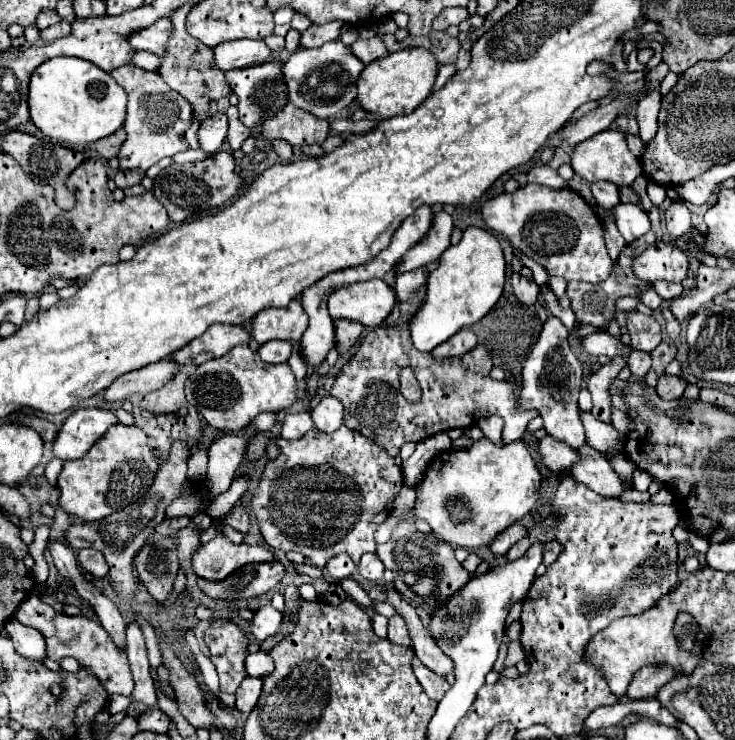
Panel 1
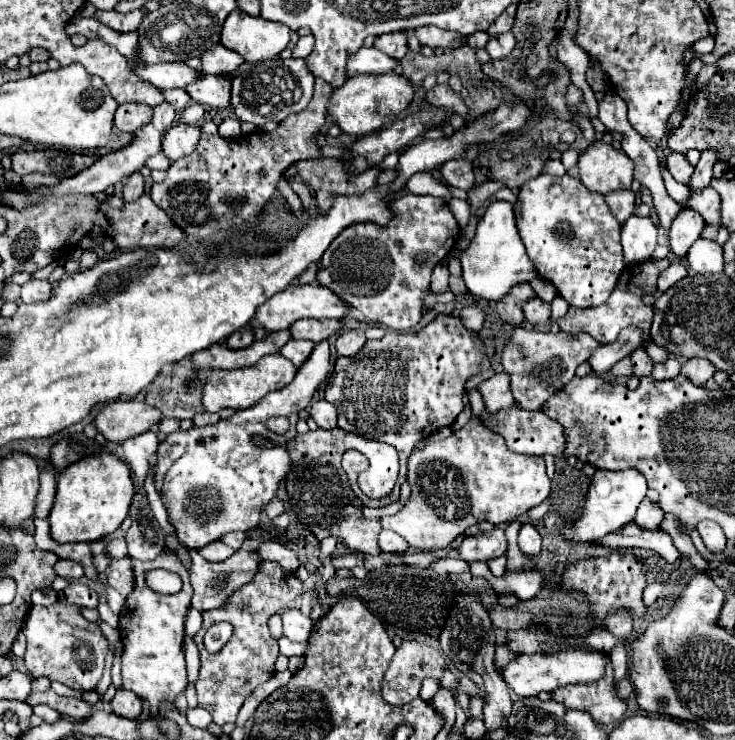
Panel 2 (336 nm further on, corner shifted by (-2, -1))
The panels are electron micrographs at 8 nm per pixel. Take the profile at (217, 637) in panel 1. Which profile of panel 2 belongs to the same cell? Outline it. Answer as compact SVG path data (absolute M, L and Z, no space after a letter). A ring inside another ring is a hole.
M262 562L262 570L258 570L250 586L242 586L242 590L238 590L238 594L234 594L234 598L230 598L226 606L218 610L202 612L204 624L200 632L194 636L194 642L198 644L198 650L200 650L200 660L202 660L200 676L196 682L196 694L198 706L210 712L216 724L232 724L246 696L250 696L258 684L266 682L274 674L278 642L270 636L268 618L276 614L278 610L290 606L290 602L300 594L302 594L302 582L294 574L286 574L274 562ZM220 620L230 622L234 626L234 634L220 652L210 654L204 648L202 638L206 628Z

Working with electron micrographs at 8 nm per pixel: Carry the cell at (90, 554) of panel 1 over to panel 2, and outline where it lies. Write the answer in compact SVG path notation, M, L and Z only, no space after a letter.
M58 560L58 566L56 568L56 574L62 576L62 578L74 578L74 580L80 580L84 576L84 568L82 564L74 562L74 560Z

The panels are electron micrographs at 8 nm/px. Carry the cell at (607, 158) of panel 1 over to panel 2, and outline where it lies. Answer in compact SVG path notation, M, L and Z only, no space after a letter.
M596 140L580 154L578 170L586 188L608 194L620 188L630 188L634 164L622 150Z

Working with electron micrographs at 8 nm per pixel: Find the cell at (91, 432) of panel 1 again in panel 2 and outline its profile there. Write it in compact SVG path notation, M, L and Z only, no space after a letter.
M118 400L106 404L98 412L94 426L108 442L124 442L132 436L138 436L154 428L154 424L160 418L162 414L158 414L158 410L138 400L130 400L130 402Z

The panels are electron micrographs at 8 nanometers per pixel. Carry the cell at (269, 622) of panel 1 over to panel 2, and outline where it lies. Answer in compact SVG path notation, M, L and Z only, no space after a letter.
M284 608L280 612L282 624L284 624L284 636L292 642L306 642L314 622L298 608Z

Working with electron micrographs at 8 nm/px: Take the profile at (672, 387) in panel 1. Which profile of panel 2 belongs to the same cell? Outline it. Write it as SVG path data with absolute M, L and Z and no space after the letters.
M690 358L682 364L680 374L686 376L694 386L704 386L706 380L712 378L714 366L710 366L710 362L706 362L704 358Z

